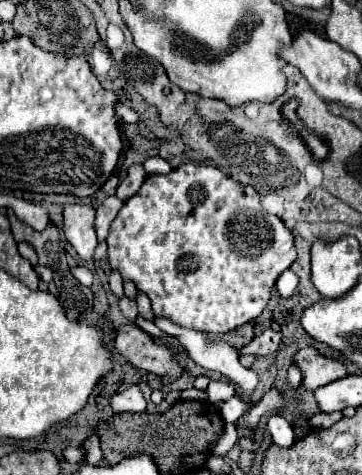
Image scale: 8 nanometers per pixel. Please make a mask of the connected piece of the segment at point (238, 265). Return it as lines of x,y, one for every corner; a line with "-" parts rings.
181,165
177,169
173,169
169,175
149,175
145,179
145,183
141,185
139,193
135,193
131,199
127,199
123,203
123,209
117,213
115,221
109,227
109,237
107,237
107,245
109,245
109,265
111,271
119,271
123,279
131,279
137,287
139,293
145,293
151,299
151,307
155,317
161,319
169,319
171,323
179,325
179,327
187,327
187,329
197,329
203,331
207,335
223,335
229,333
253,319
257,319
261,315
261,311
265,309
273,285
277,281
277,277
291,267
291,263
295,261
295,245
293,245
293,233
289,231
289,227
277,217
277,215
269,215
261,209
259,205
259,195
253,187
243,187
241,183
233,181
231,177
227,177
225,173
221,173
217,167
211,165

